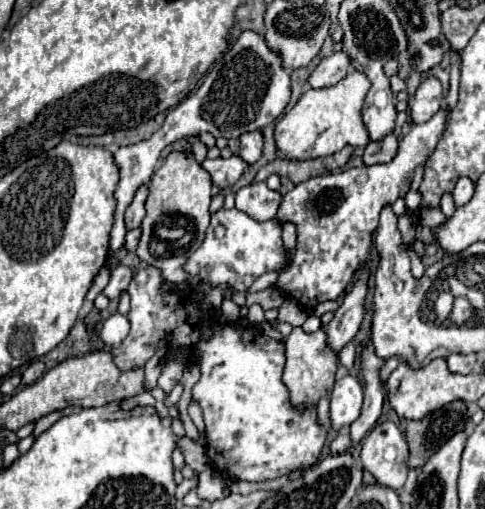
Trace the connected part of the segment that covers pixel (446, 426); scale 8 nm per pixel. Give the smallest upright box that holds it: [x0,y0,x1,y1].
[406,401,468,469]

